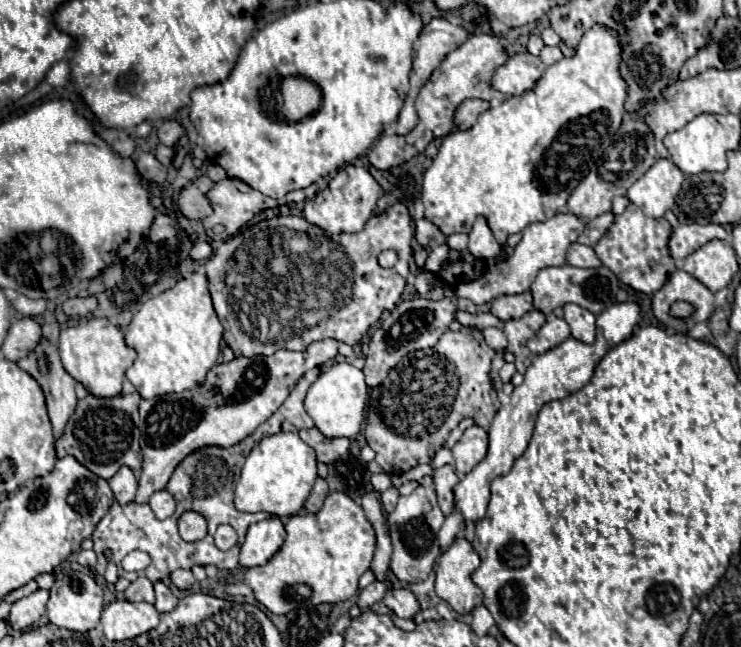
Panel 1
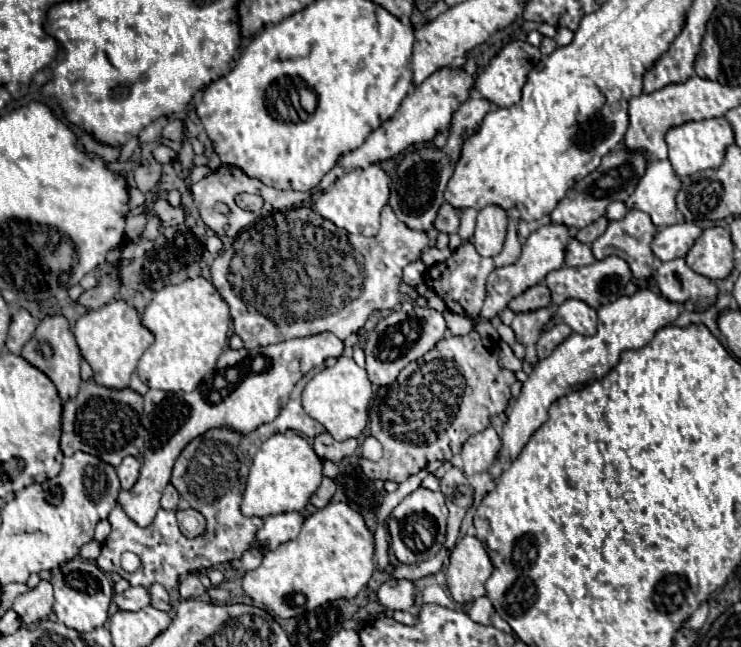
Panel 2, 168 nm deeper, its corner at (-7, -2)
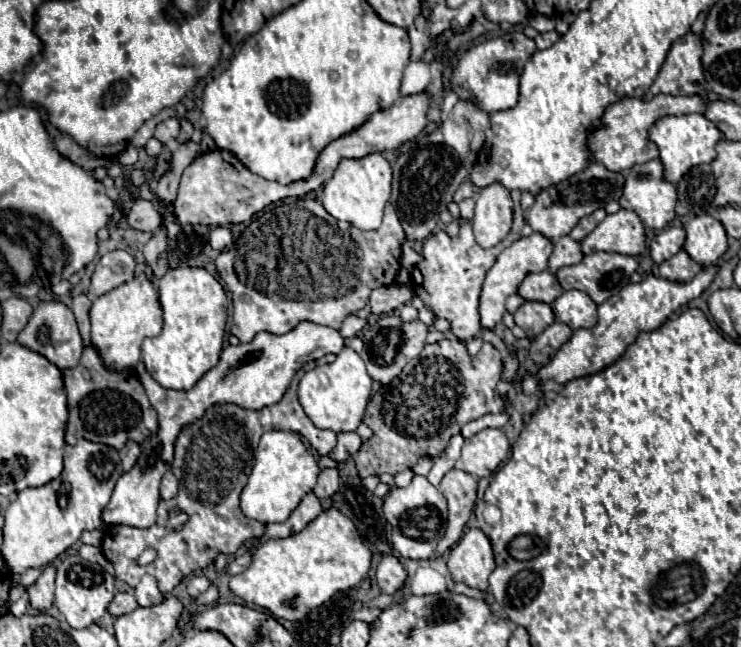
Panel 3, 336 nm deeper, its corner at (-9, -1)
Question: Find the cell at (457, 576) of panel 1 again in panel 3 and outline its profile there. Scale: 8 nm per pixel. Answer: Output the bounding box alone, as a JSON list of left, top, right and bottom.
[447,528,495,592]

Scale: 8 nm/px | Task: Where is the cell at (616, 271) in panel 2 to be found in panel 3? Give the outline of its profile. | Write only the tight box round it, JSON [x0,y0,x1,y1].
[553,252,639,304]

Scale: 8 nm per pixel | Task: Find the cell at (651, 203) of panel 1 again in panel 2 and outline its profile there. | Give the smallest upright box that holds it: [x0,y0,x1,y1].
[625,159,681,225]

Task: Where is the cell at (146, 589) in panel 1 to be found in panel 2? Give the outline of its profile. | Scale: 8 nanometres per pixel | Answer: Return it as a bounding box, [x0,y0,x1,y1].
[113,587,149,611]

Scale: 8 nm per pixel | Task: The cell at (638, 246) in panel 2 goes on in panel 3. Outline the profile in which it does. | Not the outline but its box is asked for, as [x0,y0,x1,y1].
[581,210,645,256]

